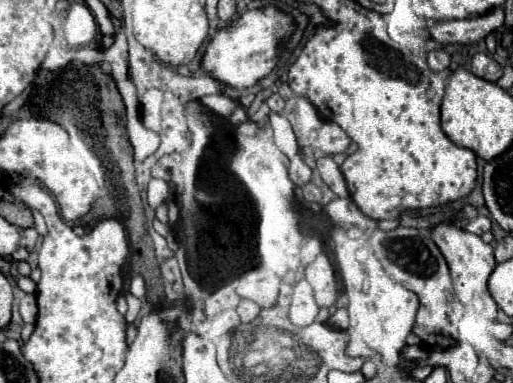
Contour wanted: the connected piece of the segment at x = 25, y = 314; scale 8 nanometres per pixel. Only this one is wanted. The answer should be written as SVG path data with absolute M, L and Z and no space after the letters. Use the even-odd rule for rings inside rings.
M26 294L20 302L20 314L24 318L24 322L36 322L36 314L38 314L38 306L36 306L36 296L32 294Z

